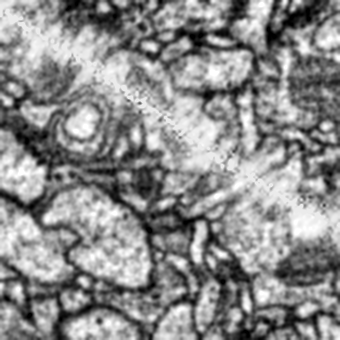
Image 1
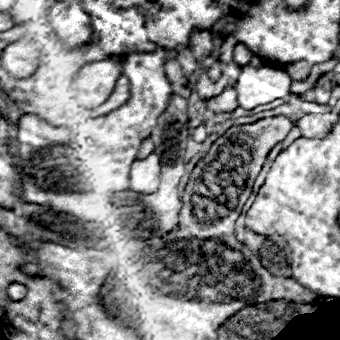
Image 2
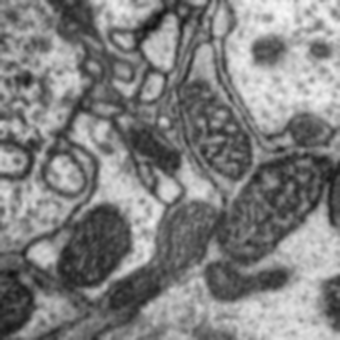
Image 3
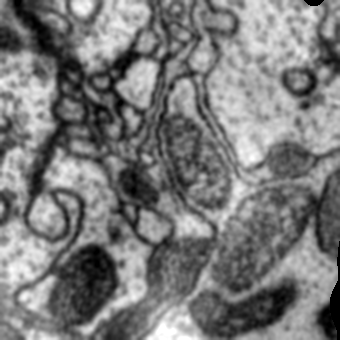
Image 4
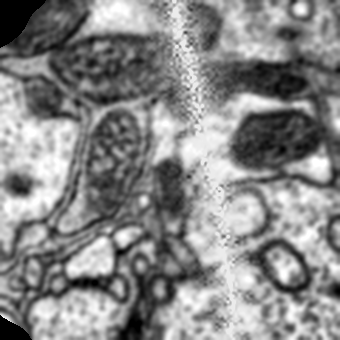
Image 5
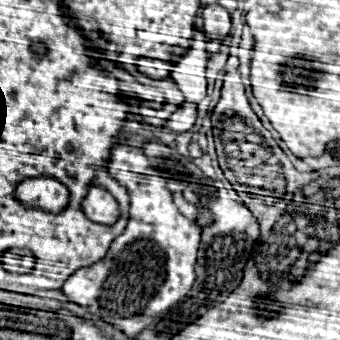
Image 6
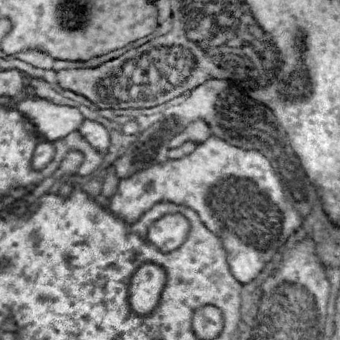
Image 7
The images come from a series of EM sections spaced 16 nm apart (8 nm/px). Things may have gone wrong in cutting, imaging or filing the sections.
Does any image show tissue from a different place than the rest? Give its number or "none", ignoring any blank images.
1

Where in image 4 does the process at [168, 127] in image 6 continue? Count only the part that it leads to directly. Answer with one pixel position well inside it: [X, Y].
[134, 119]

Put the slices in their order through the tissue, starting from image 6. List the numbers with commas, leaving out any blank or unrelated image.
6, 7, 3, 5, 2, 4

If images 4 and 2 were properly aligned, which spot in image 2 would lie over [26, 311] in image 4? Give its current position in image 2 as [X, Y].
[18, 132]

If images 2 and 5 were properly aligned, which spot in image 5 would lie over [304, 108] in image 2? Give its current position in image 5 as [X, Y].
[45, 247]

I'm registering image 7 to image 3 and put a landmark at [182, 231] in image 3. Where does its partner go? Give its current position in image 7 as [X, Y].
[240, 123]

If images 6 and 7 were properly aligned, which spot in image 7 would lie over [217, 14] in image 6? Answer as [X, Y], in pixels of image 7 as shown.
[0, 83]

